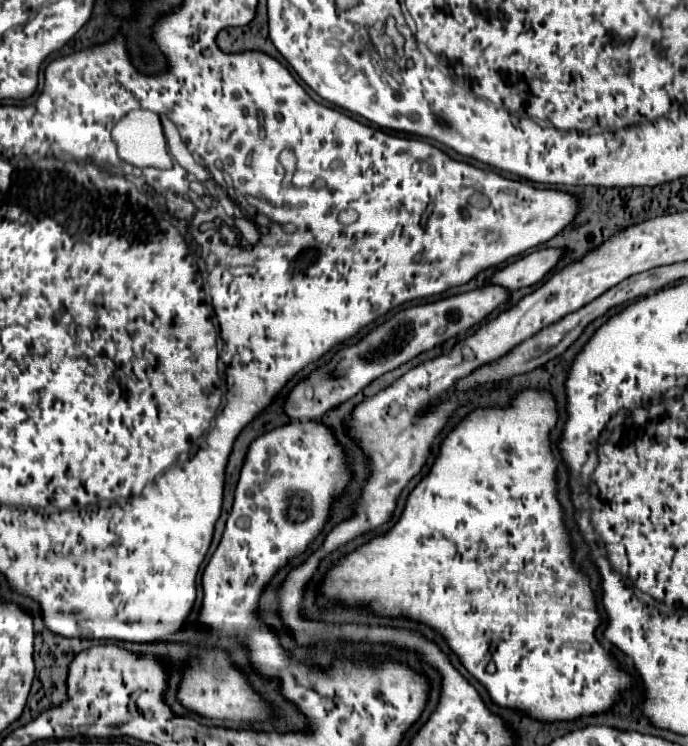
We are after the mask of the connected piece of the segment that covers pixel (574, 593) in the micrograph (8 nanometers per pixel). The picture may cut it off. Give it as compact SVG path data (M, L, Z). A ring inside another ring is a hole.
M525 390L521 392L513 402L511 408L479 408L473 410L461 424L455 426L455 430L443 440L439 458L435 460L431 472L427 478L419 482L419 486L409 494L405 510L399 518L399 522L381 538L373 540L373 544L367 544L355 552L351 552L347 558L343 558L343 564L337 564L325 578L321 592L327 598L339 598L349 604L371 604L371 608L385 616L409 616L413 620L425 622L439 630L451 650L461 658L463 666L473 674L487 690L495 704L505 708L519 708L533 718L555 722L555 720L575 720L579 716L587 714L599 714L609 710L619 690L625 690L633 684L633 678L623 674L619 668L613 666L613 660L609 654L601 648L601 644L595 640L593 628L599 626L599 612L595 608L595 596L591 594L589 582L585 576L581 576L571 560L571 546L569 536L563 528L563 510L555 498L555 460L549 452L549 430L557 422L557 410L555 400L547 392L535 392Z

